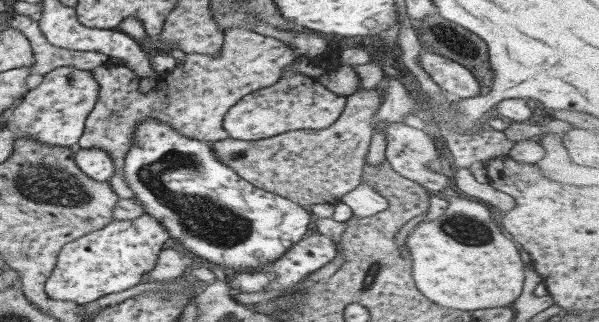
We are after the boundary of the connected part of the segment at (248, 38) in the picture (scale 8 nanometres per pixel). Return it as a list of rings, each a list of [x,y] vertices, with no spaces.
[[[230,28],[223,31],[222,47],[217,53],[217,57],[211,57],[203,54],[184,54],[181,64],[175,64],[175,67],[166,75],[157,81],[157,85],[150,91],[141,93],[137,91],[137,82],[139,80],[135,73],[124,65],[113,66],[97,66],[93,70],[89,70],[92,78],[98,84],[98,95],[96,103],[92,106],[91,112],[84,120],[84,127],[81,136],[78,140],[79,148],[100,148],[110,154],[112,163],[114,164],[114,173],[110,179],[112,191],[118,199],[130,199],[133,197],[131,190],[127,188],[122,175],[123,157],[127,152],[128,146],[132,141],[132,134],[136,124],[143,119],[155,119],[162,123],[167,123],[172,129],[179,131],[182,135],[200,141],[217,142],[225,140],[228,137],[227,132],[223,130],[222,118],[230,106],[233,106],[242,96],[265,88],[266,86],[274,85],[287,66],[291,66],[293,71],[301,74],[306,74],[311,77],[316,77],[319,84],[322,84],[327,90],[339,96],[346,97],[353,94],[360,86],[360,78],[352,71],[350,66],[342,69],[322,73],[321,67],[313,63],[312,58],[297,59],[291,48],[285,46],[281,41],[273,37],[255,33],[249,28]]]

